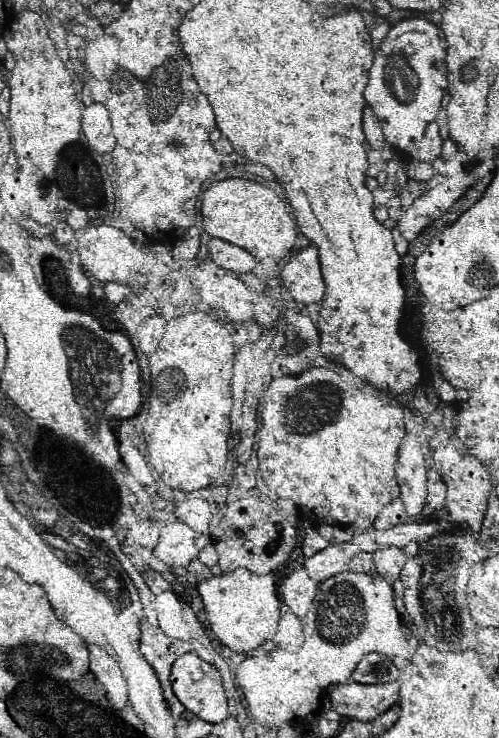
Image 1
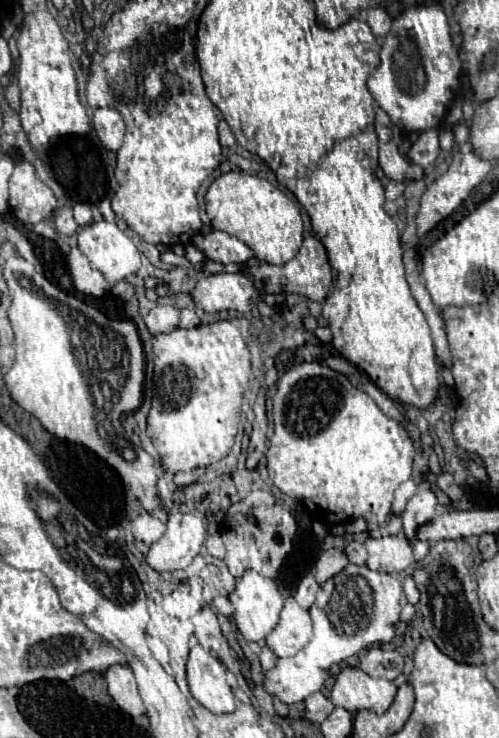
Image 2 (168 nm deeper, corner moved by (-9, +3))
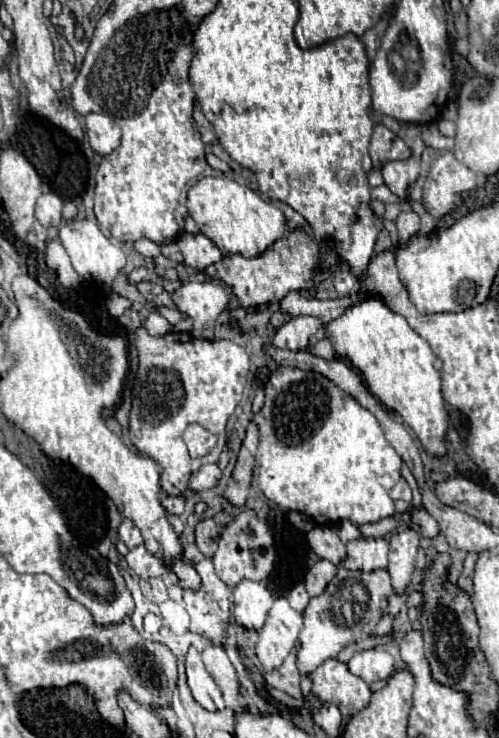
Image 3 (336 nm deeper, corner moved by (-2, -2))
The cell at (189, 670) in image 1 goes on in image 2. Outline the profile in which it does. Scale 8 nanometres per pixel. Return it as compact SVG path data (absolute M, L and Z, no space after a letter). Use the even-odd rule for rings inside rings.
M195 645L187 661L187 681L193 697L213 713L233 713L235 695L225 681L225 665L201 645Z

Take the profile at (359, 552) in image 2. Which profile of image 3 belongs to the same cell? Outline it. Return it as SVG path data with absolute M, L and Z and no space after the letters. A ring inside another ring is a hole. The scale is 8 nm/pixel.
M314 526L308 534L308 544L310 548L324 560L334 562L336 566L342 562L342 558L346 558L346 544L338 538L338 534L334 534L328 526Z

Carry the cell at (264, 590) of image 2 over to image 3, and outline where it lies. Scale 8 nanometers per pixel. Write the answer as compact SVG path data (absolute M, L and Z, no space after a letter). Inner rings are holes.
M242 580L232 594L236 624L244 626L246 630L260 630L274 604L268 588L262 582Z

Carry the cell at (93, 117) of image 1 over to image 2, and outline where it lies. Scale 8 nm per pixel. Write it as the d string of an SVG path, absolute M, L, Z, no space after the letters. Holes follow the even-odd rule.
M111 107L95 109L95 113L93 113L93 127L97 131L99 141L109 151L117 151L123 145L125 123L123 123L123 119L121 119L117 109L111 109Z

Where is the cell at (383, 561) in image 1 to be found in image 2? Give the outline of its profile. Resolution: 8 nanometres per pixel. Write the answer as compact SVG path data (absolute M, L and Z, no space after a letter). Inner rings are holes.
M367 537L365 549L369 553L367 567L383 573L401 573L413 563L411 547L399 537Z

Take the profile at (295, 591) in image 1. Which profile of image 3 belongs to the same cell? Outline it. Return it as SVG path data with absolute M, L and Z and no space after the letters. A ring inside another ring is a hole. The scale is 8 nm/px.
M296 584L286 598L288 598L290 606L292 606L296 612L304 612L304 608L306 608L306 604L308 604L308 600L310 600L304 584Z

